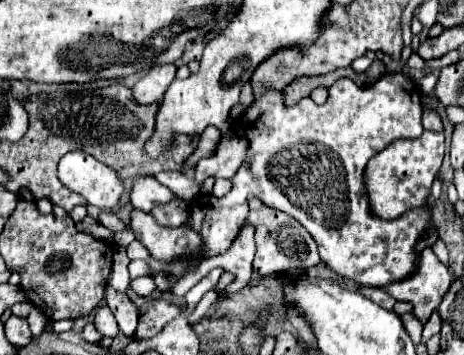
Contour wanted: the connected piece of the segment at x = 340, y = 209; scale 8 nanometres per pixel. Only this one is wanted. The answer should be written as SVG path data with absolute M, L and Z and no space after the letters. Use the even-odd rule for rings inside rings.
M386 72L380 80L372 86L360 88L350 78L340 78L330 86L330 96L326 104L318 106L312 98L302 98L294 106L284 104L282 90L266 90L258 100L254 100L248 110L234 122L236 136L248 140L248 154L240 166L240 172L232 176L232 190L222 196L198 196L190 202L190 216L186 226L196 230L202 238L202 246L194 256L178 258L172 262L160 262L152 258L146 246L138 240L128 244L128 258L130 260L144 260L156 272L170 272L176 278L186 274L192 266L196 266L204 258L212 258L216 254L226 252L238 236L238 226L244 226L248 216L248 198L256 196L266 206L286 212L288 216L296 218L316 240L322 262L338 272L340 276L352 280L360 286L384 288L390 282L398 282L408 278L416 270L418 256L414 254L414 244L420 234L428 228L430 214L428 210L410 210L404 216L386 222L374 218L368 204L368 194L364 186L364 166L368 160L384 150L390 142L398 138L418 138L422 134L422 100L420 100L420 86L410 80L402 72Z

